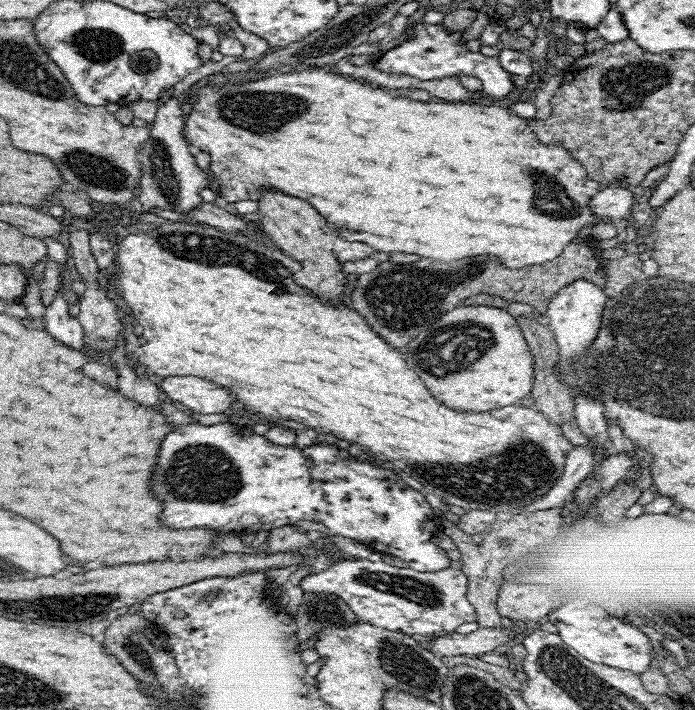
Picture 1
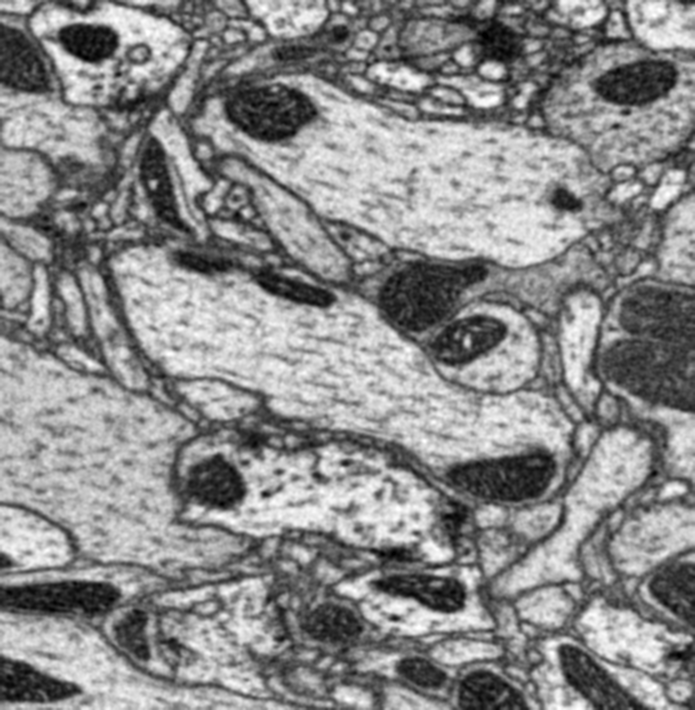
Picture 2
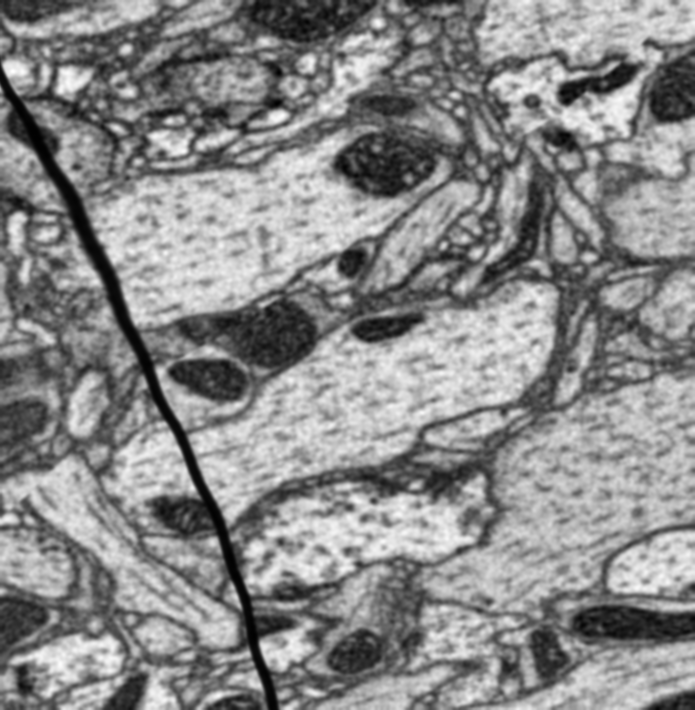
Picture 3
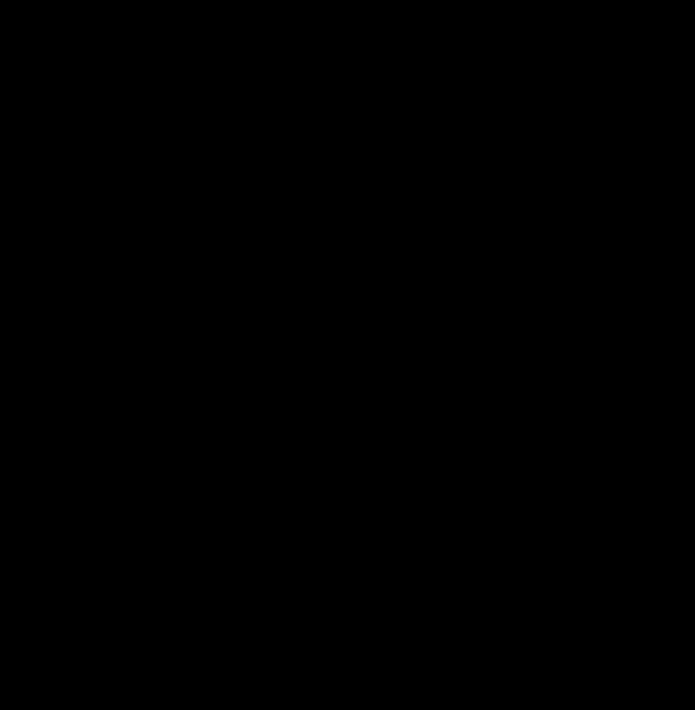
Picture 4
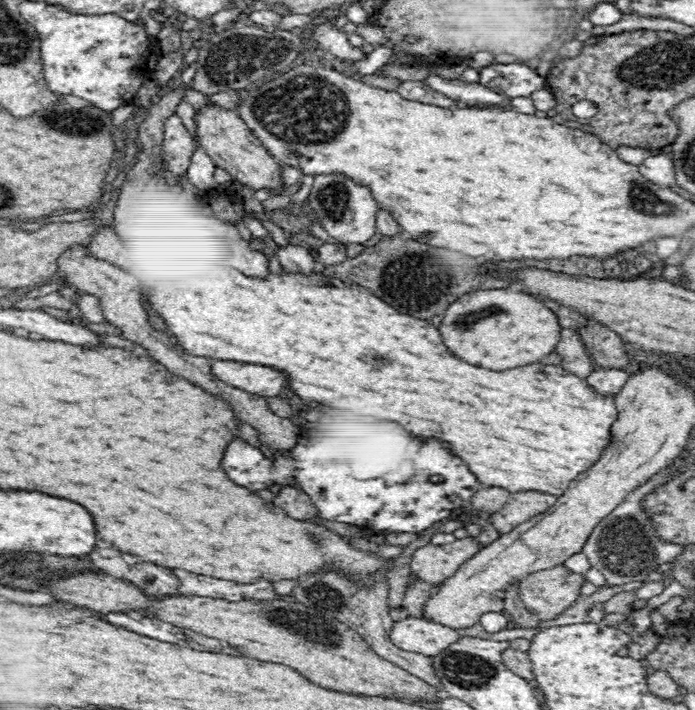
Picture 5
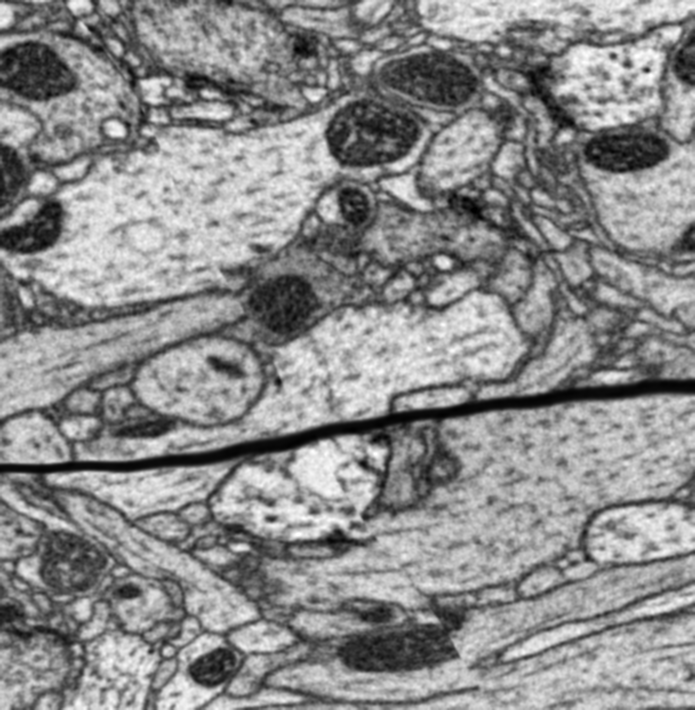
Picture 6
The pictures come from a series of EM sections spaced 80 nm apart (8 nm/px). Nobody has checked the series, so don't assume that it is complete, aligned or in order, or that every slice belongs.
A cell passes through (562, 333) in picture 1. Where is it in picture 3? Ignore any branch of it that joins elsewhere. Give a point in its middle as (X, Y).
(86, 405)

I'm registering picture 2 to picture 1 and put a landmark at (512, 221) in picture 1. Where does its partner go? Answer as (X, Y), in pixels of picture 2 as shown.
(517, 219)

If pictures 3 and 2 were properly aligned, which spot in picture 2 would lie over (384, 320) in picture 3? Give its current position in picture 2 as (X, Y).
(311, 289)

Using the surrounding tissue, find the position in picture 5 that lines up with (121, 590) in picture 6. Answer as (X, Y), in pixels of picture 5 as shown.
(576, 578)

